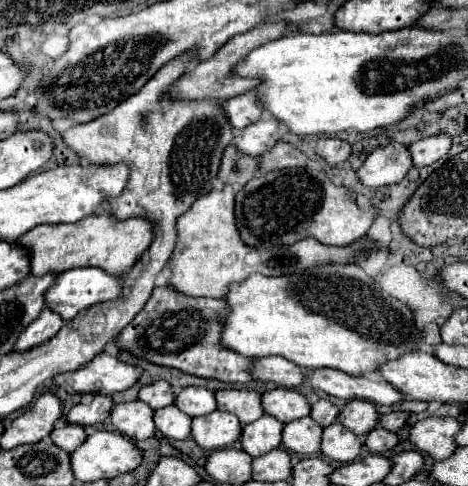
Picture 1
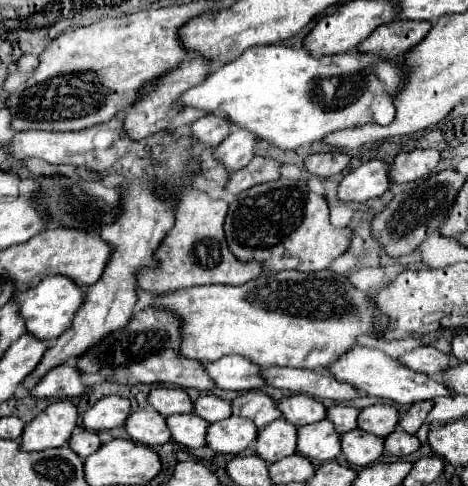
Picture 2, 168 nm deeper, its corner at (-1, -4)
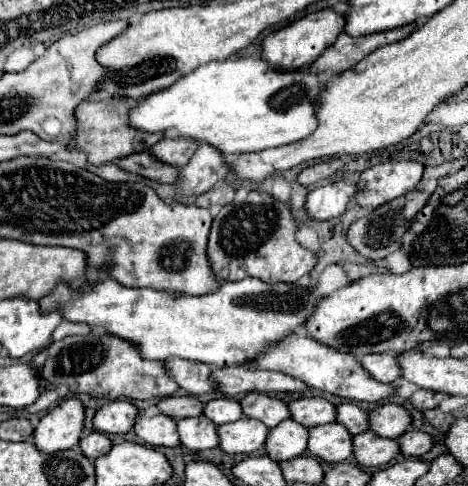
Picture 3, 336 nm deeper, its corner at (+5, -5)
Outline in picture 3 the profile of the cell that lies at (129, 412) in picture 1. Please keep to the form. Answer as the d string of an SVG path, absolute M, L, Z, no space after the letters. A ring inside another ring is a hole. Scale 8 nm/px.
M167 415L137 417L133 431L153 447L177 447L181 443L177 435L177 421Z

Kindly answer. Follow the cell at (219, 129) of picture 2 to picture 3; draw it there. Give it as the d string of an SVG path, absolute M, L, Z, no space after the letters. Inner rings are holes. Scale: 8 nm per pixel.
M181 137L161 139L159 143L155 143L151 147L151 155L155 159L167 163L167 165L173 165L173 167L181 169L181 167L185 167L185 163L189 163L189 159L191 159L191 155L195 153L197 147L199 145L195 141L191 143L189 139L181 139Z

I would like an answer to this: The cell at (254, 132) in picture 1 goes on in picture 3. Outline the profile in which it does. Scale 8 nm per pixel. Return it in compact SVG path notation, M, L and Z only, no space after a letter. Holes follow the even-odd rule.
M199 145L191 161L181 169L177 179L177 193L179 195L201 195L209 191L215 183L225 179L229 169L225 167L227 161L219 151L209 145Z

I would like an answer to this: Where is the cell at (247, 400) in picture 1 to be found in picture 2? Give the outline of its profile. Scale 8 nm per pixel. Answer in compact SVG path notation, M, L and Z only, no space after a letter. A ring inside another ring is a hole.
M259 390L243 392L241 396L237 396L231 402L231 408L233 408L235 416L245 416L245 418L253 420L255 426L259 426L259 430L281 416L275 402L267 394L263 394Z

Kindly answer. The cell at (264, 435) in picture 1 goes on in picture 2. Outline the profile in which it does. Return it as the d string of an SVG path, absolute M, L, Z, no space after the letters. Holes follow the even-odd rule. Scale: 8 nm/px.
M283 418L267 424L257 434L257 454L267 462L273 464L275 460L281 460L285 456L291 456L295 452L297 444L297 428Z

